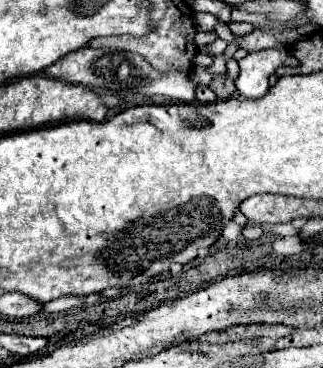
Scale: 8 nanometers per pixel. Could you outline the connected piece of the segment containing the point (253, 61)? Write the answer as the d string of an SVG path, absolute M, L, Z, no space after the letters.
M269 48L251 52L239 60L239 76L235 80L235 86L239 94L245 98L261 98L269 88L267 78L279 66L297 66L297 64L299 60L295 60L289 50Z

